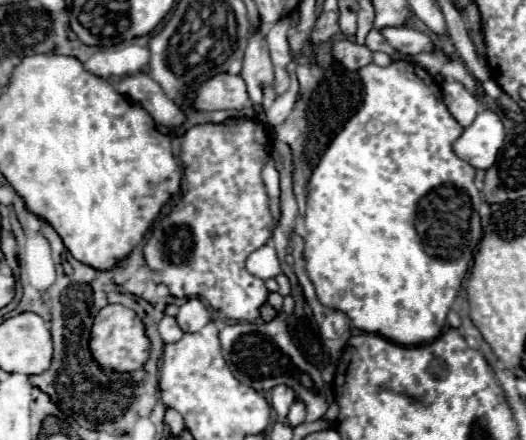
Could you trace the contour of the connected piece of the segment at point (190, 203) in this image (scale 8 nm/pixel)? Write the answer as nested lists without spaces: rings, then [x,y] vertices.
[[[249,119],[249,121],[239,123],[239,125],[213,125],[213,123],[211,123],[211,125],[195,125],[195,127],[191,127],[191,129],[183,135],[183,141],[181,141],[181,155],[179,155],[179,159],[181,159],[181,163],[183,163],[183,167],[185,167],[185,193],[183,193],[181,201],[177,201],[177,203],[171,207],[171,213],[169,213],[169,215],[165,213],[165,217],[161,217],[161,219],[157,219],[157,221],[153,223],[151,237],[149,237],[147,245],[145,245],[145,249],[143,249],[143,257],[145,257],[147,265],[149,265],[153,271],[157,269],[157,273],[161,273],[161,281],[169,287],[169,293],[171,293],[173,297],[199,297],[199,299],[207,299],[207,303],[209,303],[213,309],[221,311],[225,317],[229,317],[229,319],[233,319],[233,321],[255,321],[255,319],[259,319],[259,317],[261,317],[261,307],[265,305],[265,301],[267,301],[267,297],[269,297],[269,291],[267,291],[267,287],[265,287],[265,281],[253,277],[253,275],[247,273],[247,269],[245,269],[245,259],[247,259],[253,251],[257,251],[259,247],[263,247],[263,245],[269,241],[271,229],[273,229],[273,225],[271,225],[271,215],[269,215],[269,201],[267,201],[267,193],[265,193],[265,187],[263,187],[263,181],[261,181],[261,169],[263,169],[263,163],[265,163],[265,159],[267,159],[267,155],[269,155],[269,143],[271,143],[271,139],[269,139],[265,127],[263,127],[261,123],[257,123],[255,119]]]

